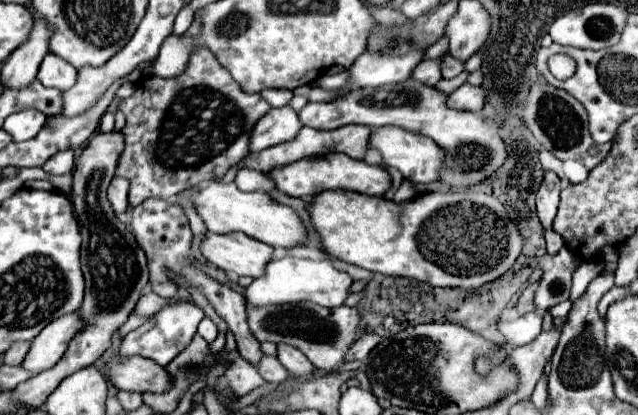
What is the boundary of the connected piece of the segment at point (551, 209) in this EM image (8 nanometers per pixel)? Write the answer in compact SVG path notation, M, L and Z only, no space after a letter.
M544 172L542 186L536 196L536 208L538 208L538 218L544 228L550 228L554 222L554 216L558 212L560 204L560 178L554 172Z

